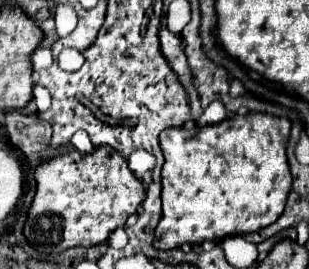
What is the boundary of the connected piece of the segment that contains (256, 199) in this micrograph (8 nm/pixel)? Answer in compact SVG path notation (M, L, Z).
M248 113L248 115L234 115L230 119L224 119L218 125L206 125L206 127L194 127L192 131L186 131L184 127L174 127L174 129L164 129L160 133L160 149L164 153L164 165L162 165L162 219L156 225L154 231L154 247L156 249L178 249L182 245L200 245L204 241L222 241L224 237L230 235L244 235L244 233L252 233L252 231L260 231L268 225L272 225L272 221L276 221L276 217L280 217L280 213L284 211L290 187L292 187L292 175L290 175L290 167L286 161L286 143L290 137L290 121L288 119L280 119L274 115L266 115L266 113Z

